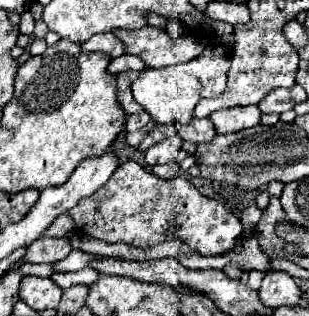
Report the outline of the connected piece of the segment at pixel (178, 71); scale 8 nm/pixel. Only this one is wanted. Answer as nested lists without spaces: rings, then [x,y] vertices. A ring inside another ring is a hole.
[[[208,45],[200,57],[188,63],[142,71],[142,77],[132,83],[132,95],[152,115],[156,123],[162,125],[190,123],[194,119],[194,107],[198,105],[200,99],[218,97],[224,93],[228,69],[230,69],[230,47]]]

